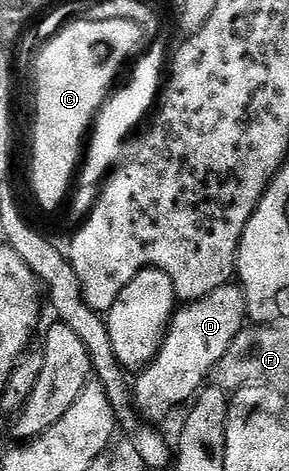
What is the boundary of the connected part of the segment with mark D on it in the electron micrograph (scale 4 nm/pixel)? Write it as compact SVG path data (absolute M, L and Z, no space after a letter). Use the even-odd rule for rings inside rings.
M230 283L221 285L219 289L209 293L207 297L183 304L181 308L182 310L179 308L171 317L169 328L158 353L151 359L150 364L137 374L137 377L139 376L138 382L134 381L132 385L134 406L138 413L150 423L164 422L177 410L174 409L177 405L184 404L183 406L185 406L207 384L208 378L220 363L220 359L228 351L232 339L236 339L236 335L247 324L248 302L243 297L241 288Z

